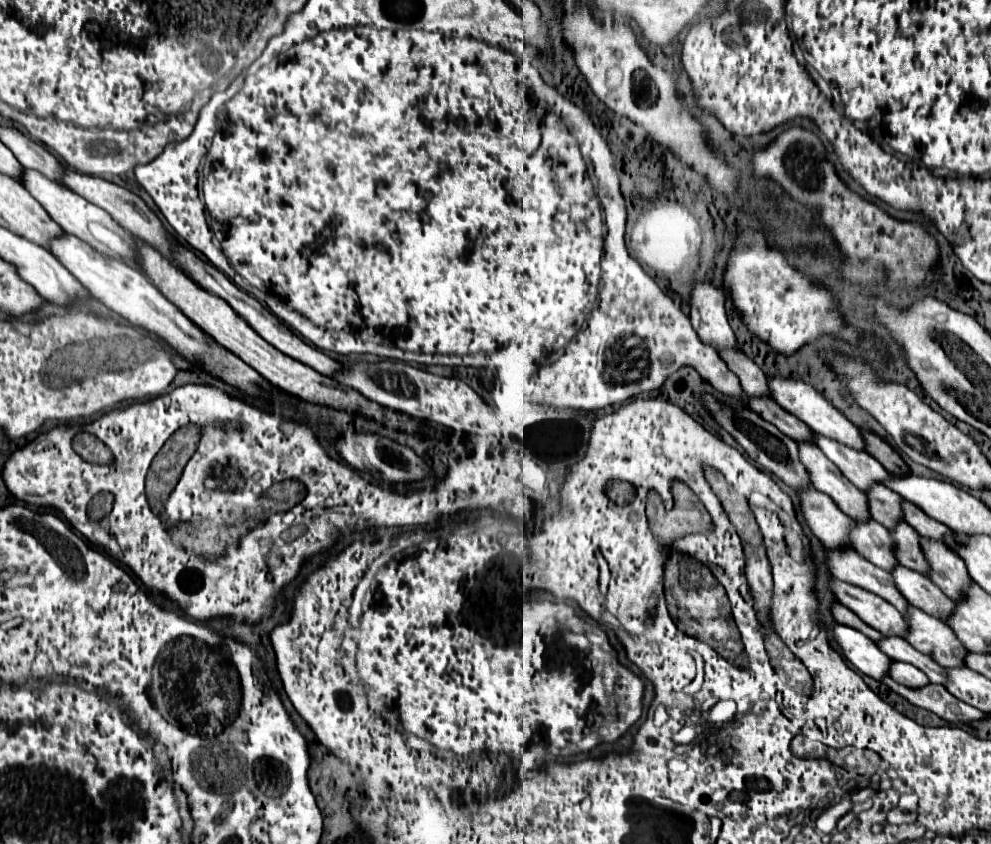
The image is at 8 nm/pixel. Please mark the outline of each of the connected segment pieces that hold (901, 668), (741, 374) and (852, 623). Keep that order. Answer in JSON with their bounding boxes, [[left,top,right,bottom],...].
[[888,660,930,688],[718,348,768,396],[830,602,882,640]]

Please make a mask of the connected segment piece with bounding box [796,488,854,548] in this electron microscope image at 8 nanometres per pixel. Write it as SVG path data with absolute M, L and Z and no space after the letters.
M796 490L800 500L800 512L810 532L828 548L848 546L848 530L852 528L850 516L846 516L830 496L814 490Z

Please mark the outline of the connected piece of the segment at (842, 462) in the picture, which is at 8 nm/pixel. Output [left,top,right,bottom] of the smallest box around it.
[812,432,890,490]

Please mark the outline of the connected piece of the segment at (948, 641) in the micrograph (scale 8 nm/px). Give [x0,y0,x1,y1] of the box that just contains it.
[904,604,966,666]

